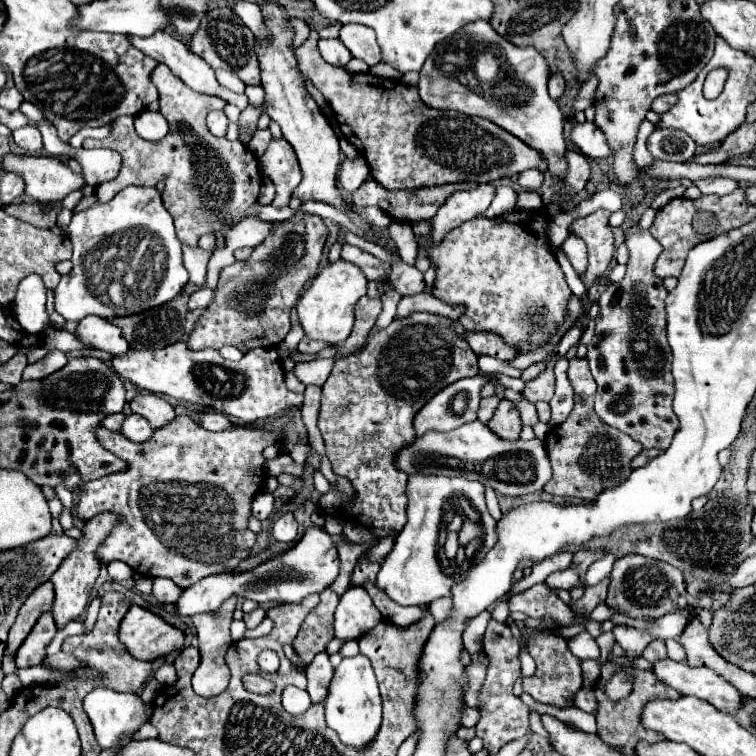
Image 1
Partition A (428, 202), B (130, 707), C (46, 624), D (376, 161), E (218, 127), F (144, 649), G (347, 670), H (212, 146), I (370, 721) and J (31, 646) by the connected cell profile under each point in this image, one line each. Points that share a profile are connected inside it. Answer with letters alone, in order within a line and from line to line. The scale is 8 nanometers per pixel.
A
B
C J
D
E
F
G I
H

